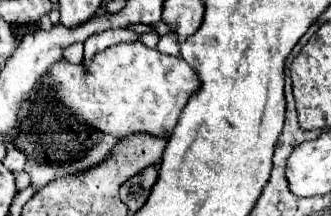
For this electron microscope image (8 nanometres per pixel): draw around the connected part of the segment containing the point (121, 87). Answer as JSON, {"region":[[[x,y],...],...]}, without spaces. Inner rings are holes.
{"region":[[[134,40],[126,44],[110,46],[94,56],[94,62],[90,70],[86,72],[82,64],[74,66],[66,60],[60,60],[52,66],[52,70],[40,80],[42,86],[52,86],[56,90],[58,100],[84,124],[108,132],[114,138],[122,140],[124,136],[136,134],[136,132],[148,132],[152,136],[166,136],[172,132],[172,128],[178,122],[178,116],[188,102],[190,94],[200,86],[196,72],[180,58],[180,56],[168,56],[158,50],[152,50],[144,46],[144,42]]]}

